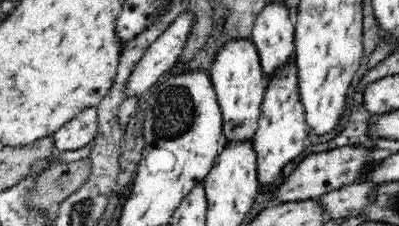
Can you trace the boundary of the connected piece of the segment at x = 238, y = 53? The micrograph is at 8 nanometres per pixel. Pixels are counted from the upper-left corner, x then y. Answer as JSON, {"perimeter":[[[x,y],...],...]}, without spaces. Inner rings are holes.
{"perimeter":[[[251,39],[228,41],[212,64],[210,79],[222,114],[224,148],[232,143],[252,141],[258,130],[262,101],[268,94],[268,79],[261,68],[258,50]]]}

